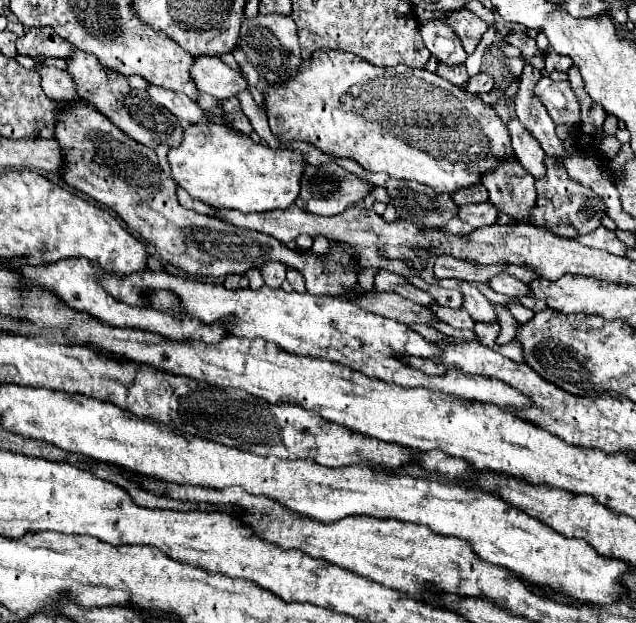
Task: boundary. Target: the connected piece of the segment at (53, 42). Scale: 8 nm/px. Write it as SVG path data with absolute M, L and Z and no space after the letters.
M31 27L23 37L17 39L17 53L27 55L35 61L45 61L47 57L69 57L73 45L63 41L51 27Z

